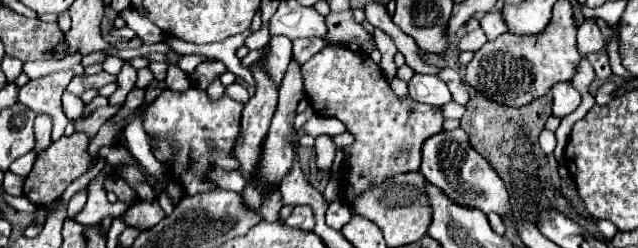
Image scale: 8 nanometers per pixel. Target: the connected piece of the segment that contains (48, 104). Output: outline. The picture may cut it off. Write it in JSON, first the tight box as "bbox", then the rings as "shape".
{"bbox":[18,70,74,142],"shape":[[[60,70],[48,76],[30,80],[26,86],[18,88],[18,100],[22,104],[28,104],[36,114],[52,114],[52,120],[54,120],[52,142],[57,141],[64,134],[64,128],[68,124],[60,106],[60,98],[72,78],[74,78],[72,70]]]}

